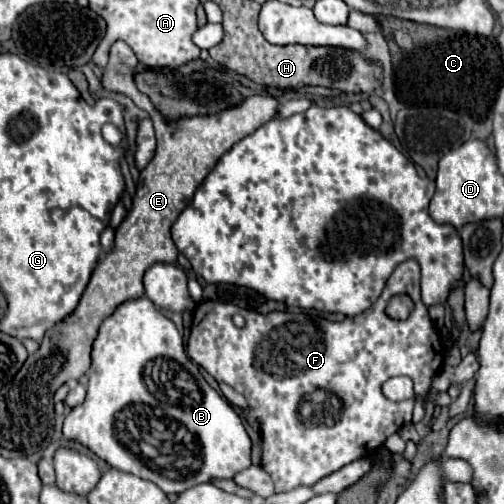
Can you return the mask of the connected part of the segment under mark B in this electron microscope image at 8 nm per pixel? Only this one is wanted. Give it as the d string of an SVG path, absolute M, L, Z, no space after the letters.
M138 297L138 299L130 299L130 301L124 301L102 325L100 325L100 331L98 331L98 337L94 339L94 345L92 345L92 365L88 369L88 395L86 395L86 401L78 407L74 407L68 417L64 419L64 437L70 439L70 441L78 441L82 443L84 447L88 447L94 455L98 455L100 459L104 459L110 467L114 469L120 469L120 471L126 471L126 473L132 473L140 479L146 479L146 481L152 481L154 485L158 485L164 493L182 493L194 485L200 485L200 483L206 483L206 481L212 481L212 479L232 479L238 471L244 471L246 467L250 467L250 437L244 429L244 423L240 419L240 415L236 413L236 409L220 395L216 393L202 377L198 365L186 355L184 351L184 341L182 341L182 335L178 333L176 325L166 319L158 309L156 305L148 299L148 297Z

